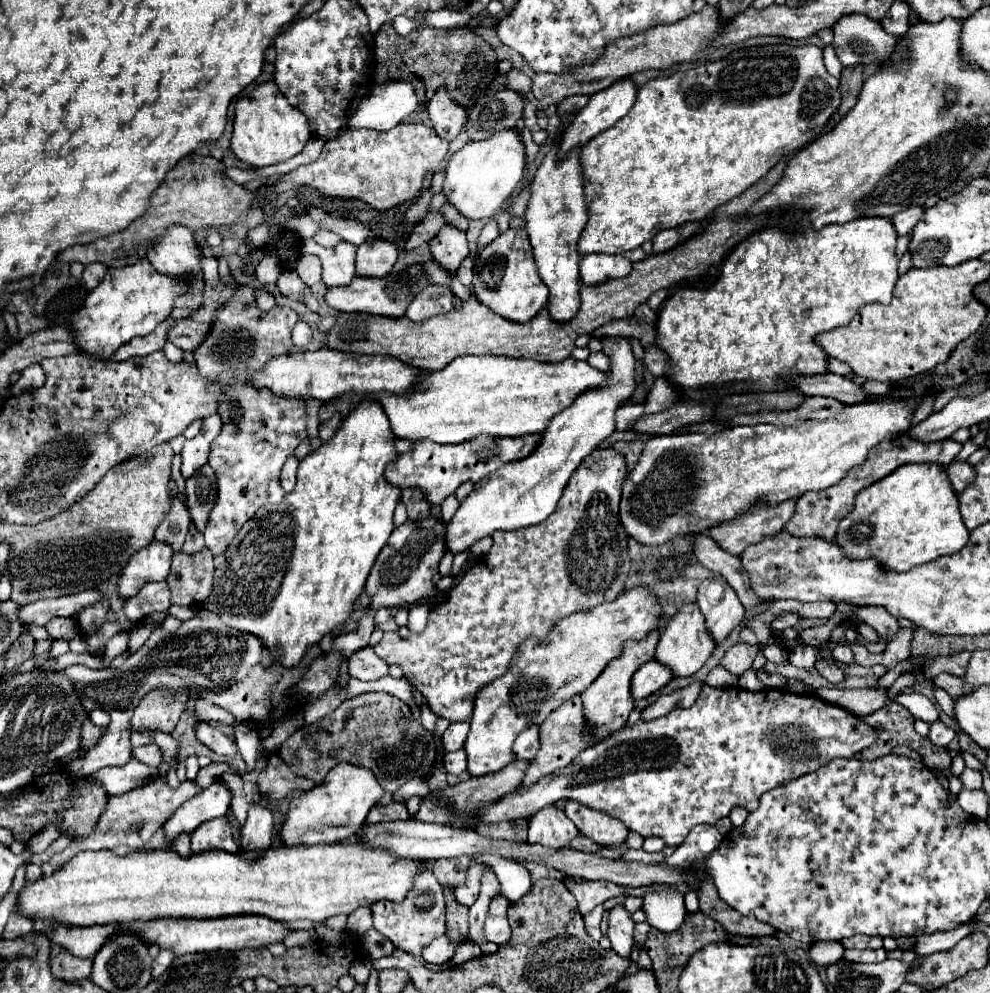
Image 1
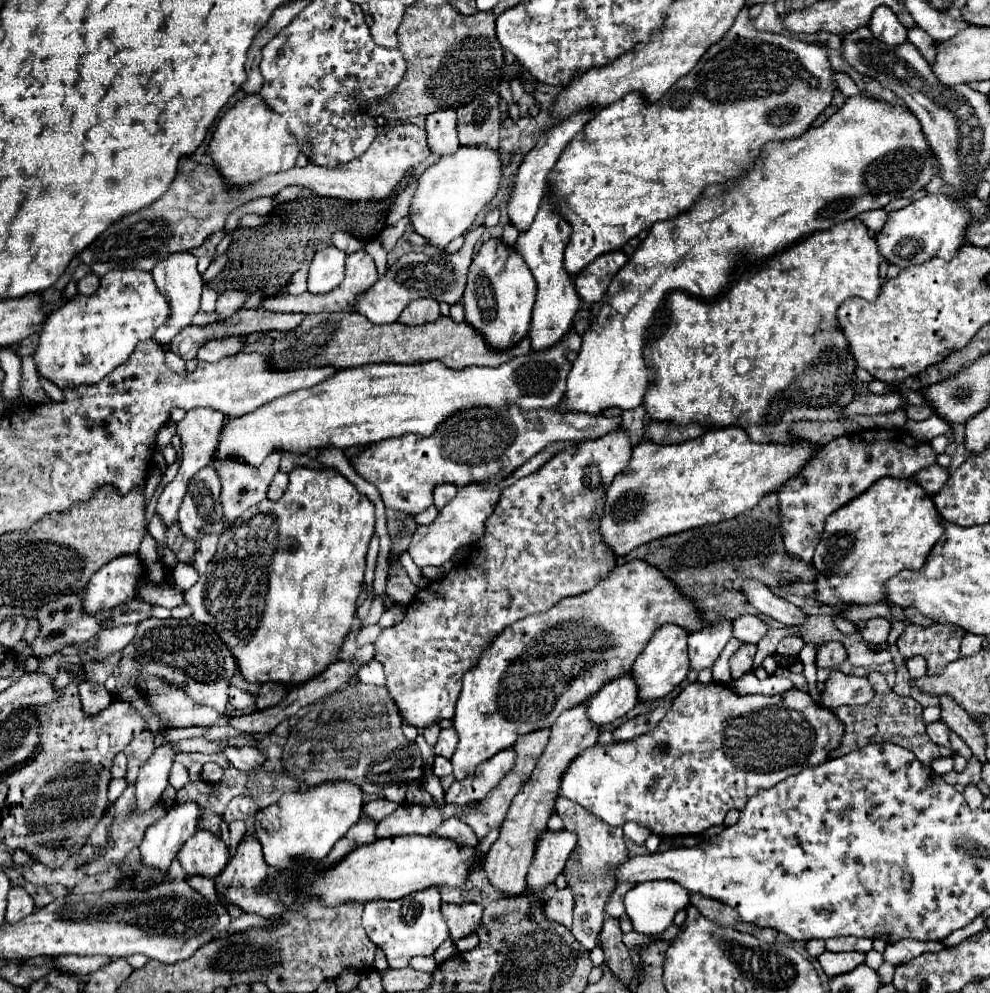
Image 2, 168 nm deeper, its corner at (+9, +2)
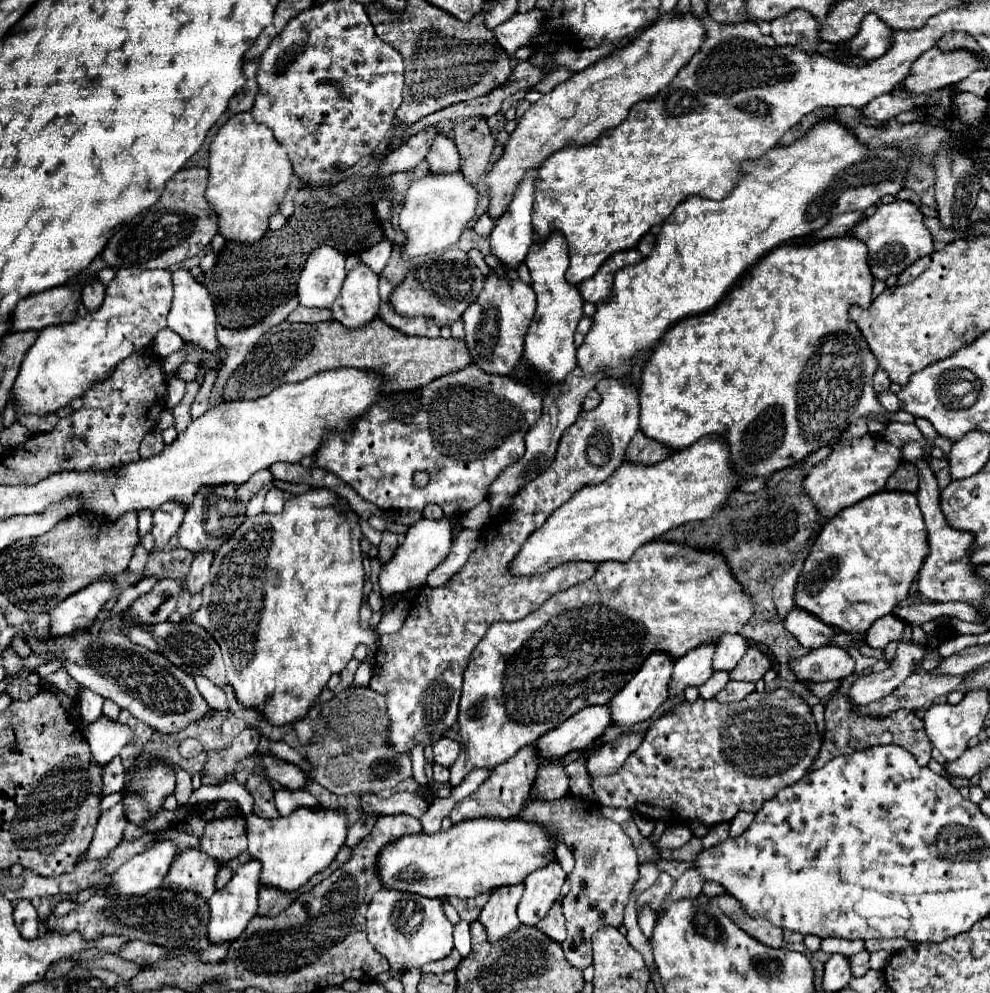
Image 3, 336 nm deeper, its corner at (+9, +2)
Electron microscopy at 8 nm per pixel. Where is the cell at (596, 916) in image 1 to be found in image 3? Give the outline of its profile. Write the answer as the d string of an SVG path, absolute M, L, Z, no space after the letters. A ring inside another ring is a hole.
M566 795L556 801L544 801L544 803L534 803L534 805L536 807L532 809L532 803L528 803L517 817L526 819L526 821L540 821L544 827L548 827L558 839L562 839L568 845L568 849L572 851L576 859L576 867L566 879L572 889L562 901L562 913L566 917L566 939L562 943L562 951L566 951L566 961L570 961L570 965L578 969L586 969L588 965L592 965L592 941L590 941L592 933L604 925L620 927L624 921L624 907L630 899L634 883L638 881L636 849L632 847L632 841L626 837L626 833L622 831L618 823L602 817L600 805L592 799L580 799L574 795Z

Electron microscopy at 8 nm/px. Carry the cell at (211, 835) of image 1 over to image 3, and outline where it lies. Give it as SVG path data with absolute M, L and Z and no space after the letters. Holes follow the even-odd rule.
M190 849L176 857L170 865L170 873L166 873L160 887L170 891L194 891L204 899L210 899L216 891L214 879L220 871L218 863L198 849Z

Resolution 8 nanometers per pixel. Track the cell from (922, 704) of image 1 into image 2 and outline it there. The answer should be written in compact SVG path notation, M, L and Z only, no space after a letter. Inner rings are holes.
M950 731L950 745L952 745L952 751L958 753L960 757L964 757L964 759L968 759L968 757L972 755L970 747L968 747L968 745L964 743L964 739L962 739L960 735L956 735L954 731Z

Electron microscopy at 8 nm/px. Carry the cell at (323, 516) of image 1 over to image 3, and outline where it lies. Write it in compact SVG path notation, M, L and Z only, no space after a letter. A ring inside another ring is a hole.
M312 489L304 495L294 495L294 499L286 501L286 507L280 515L260 513L256 517L246 517L242 527L216 553L216 561L212 563L212 571L210 571L212 573L210 581L202 591L202 597L204 597L202 607L192 615L192 621L202 625L218 641L218 645L222 649L224 665L226 665L226 681L228 681L228 685L232 685L236 701L242 707L254 709L256 713L260 713L262 719L268 721L270 725L282 727L282 725L294 723L296 719L300 721L300 717L306 717L306 713L312 709L316 697L326 687L328 679L332 675L340 673L348 665L356 645L364 643L372 651L378 647L380 635L374 633L374 629L362 629L360 627L359 610L364 597L364 567L362 559L360 559L360 555L362 555L360 539L362 539L362 531L360 531L360 525L358 525L358 515L352 513L352 511L340 511L338 509L338 499L332 491Z

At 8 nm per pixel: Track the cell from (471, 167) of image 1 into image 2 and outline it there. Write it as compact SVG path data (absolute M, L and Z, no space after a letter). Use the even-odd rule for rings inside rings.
M462 145L454 155L440 157L418 179L418 191L412 199L412 227L426 237L430 245L444 249L452 239L468 233L476 215L492 201L502 181L502 161L496 149L486 145Z

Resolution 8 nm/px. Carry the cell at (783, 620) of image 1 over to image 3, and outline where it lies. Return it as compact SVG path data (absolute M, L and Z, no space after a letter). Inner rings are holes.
M724 635L722 641L716 647L714 661L712 661L712 671L732 671L738 659L746 653L748 641L742 635Z

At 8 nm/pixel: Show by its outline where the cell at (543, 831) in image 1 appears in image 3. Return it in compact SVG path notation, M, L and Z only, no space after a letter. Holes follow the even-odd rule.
M550 863L526 877L524 897L518 903L518 919L522 925L536 925L542 921L560 897L560 887L566 873L558 863Z

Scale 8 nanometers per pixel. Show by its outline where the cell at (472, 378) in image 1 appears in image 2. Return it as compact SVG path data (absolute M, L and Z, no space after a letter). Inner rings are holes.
M558 343L540 353L514 357L500 367L472 365L470 369L450 369L434 359L416 365L374 363L342 369L310 389L298 389L298 393L278 397L254 413L234 417L220 431L216 455L240 457L258 467L274 449L308 453L324 445L340 449L372 445L408 433L430 437L442 421L470 407L510 409L516 405L524 411L554 409L564 397L566 377L572 369L566 353L566 345Z

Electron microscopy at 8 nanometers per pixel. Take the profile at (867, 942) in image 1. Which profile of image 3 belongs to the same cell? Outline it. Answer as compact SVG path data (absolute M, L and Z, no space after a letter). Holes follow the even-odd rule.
M822 939L822 951L824 953L840 953L844 957L850 957L850 955L856 955L860 951L864 951L864 941L846 941L846 939Z

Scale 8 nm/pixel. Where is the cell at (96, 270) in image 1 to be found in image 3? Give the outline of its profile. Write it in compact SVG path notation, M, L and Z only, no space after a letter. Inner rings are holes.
M100 281L88 283L84 287L84 291L82 291L82 303L84 303L84 307L94 313L102 305L102 301L104 301L104 291L106 291L106 287Z

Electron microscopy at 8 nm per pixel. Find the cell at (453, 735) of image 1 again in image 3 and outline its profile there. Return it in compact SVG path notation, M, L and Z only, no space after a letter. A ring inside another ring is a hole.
M442 737L436 745L434 745L434 763L444 765L444 767L452 767L456 757L460 753L460 745L454 739Z

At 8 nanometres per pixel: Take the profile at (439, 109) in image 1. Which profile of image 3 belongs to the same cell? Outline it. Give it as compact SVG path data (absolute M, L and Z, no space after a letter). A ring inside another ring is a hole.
M438 135L430 147L430 153L426 155L426 161L430 165L432 173L448 173L460 169L460 157L456 151L456 145L452 139Z

